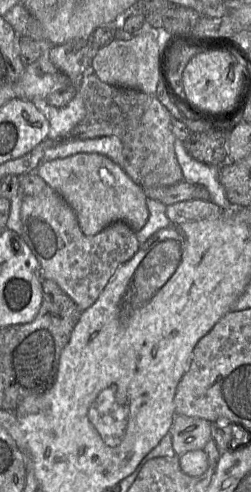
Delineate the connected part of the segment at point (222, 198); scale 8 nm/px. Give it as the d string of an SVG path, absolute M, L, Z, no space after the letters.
M178 138L175 140L175 152L183 171L184 180L192 184L205 186L211 195L212 202L225 211L232 211L232 205L219 180L220 166L208 165L194 159L187 152L184 142Z

